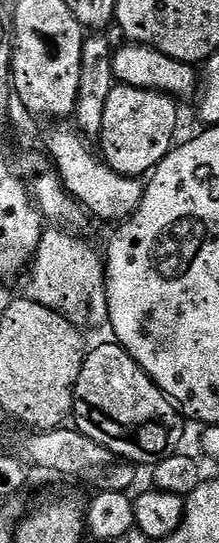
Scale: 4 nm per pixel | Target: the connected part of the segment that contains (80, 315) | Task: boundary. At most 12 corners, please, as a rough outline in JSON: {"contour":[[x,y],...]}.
{"contour":[[46,232],[27,297],[73,325],[109,319],[100,252]]}

